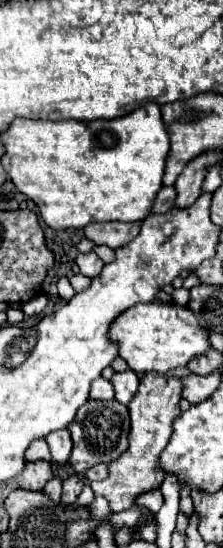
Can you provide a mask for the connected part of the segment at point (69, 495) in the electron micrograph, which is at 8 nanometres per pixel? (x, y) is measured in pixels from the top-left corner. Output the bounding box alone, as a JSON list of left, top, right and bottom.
[61,474,85,506]

